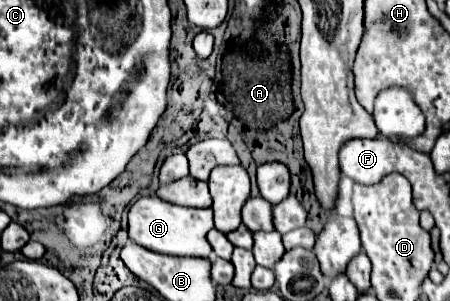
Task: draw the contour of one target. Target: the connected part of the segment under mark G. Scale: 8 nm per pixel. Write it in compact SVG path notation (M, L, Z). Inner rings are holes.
M156 195L140 197L128 213L128 235L134 243L172 257L208 257L212 253L210 243L206 241L206 233L214 227L212 209L190 209L172 205L168 201L158 199Z

